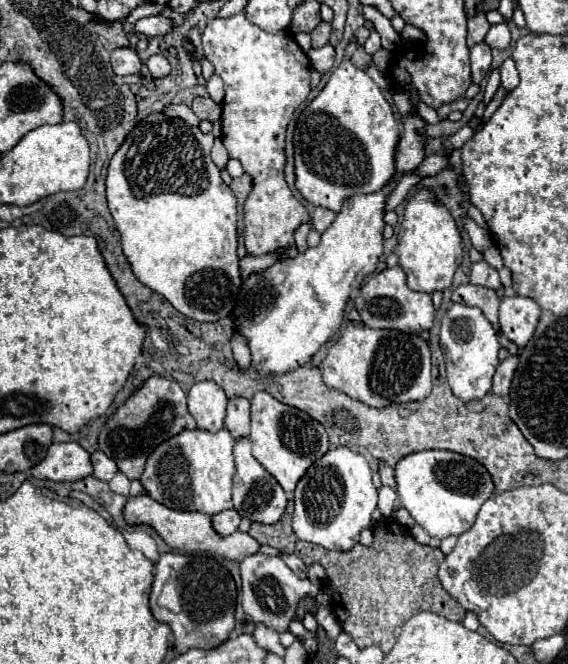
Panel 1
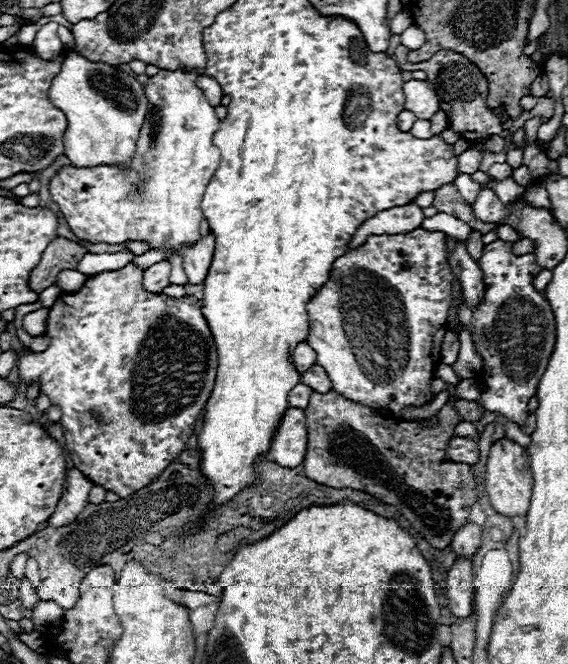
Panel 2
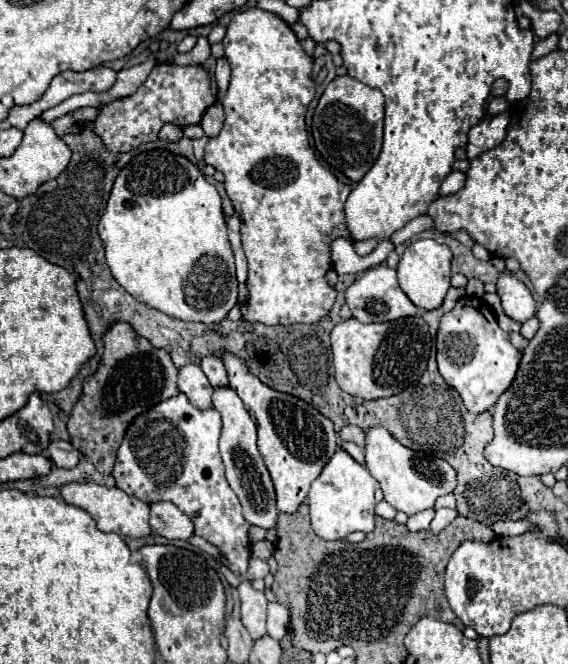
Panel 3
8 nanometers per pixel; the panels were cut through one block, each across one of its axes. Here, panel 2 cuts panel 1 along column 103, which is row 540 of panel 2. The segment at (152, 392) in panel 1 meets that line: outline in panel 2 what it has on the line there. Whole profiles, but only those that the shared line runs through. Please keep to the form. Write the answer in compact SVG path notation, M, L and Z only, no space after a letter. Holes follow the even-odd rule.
M312 390L304 416L308 446L302 468L310 480L368 492L406 514L432 546L450 546L454 530L468 522L470 506L476 502L470 466L452 462L444 452L446 442L454 436L452 428L462 422L454 406L446 404L436 418L426 422L404 422L346 400L336 390L326 394Z

